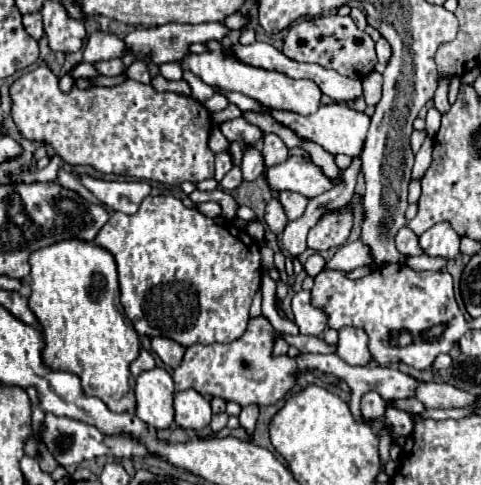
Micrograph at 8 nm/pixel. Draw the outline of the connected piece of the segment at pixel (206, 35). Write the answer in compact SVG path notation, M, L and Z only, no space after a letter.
M167 23L161 27L145 27L145 29L135 29L125 37L125 51L123 51L123 65L129 67L139 53L147 55L153 63L161 65L161 63L171 63L171 61L179 61L191 43L207 43L211 39L221 39L223 35L227 35L229 29L223 23L201 23L201 25L189 25L189 23Z

